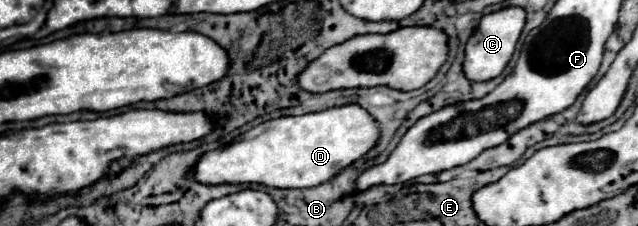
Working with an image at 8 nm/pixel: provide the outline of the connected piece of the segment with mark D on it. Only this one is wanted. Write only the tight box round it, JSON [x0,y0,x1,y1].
[185,104,377,188]

